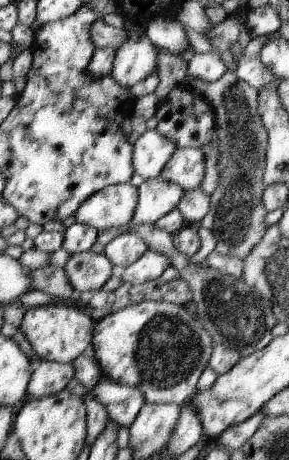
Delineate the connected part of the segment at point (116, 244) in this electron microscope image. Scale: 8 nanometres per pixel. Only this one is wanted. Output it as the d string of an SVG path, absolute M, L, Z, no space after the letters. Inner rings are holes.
M125 230L105 246L104 254L114 266L128 268L147 250L147 244L142 238Z

